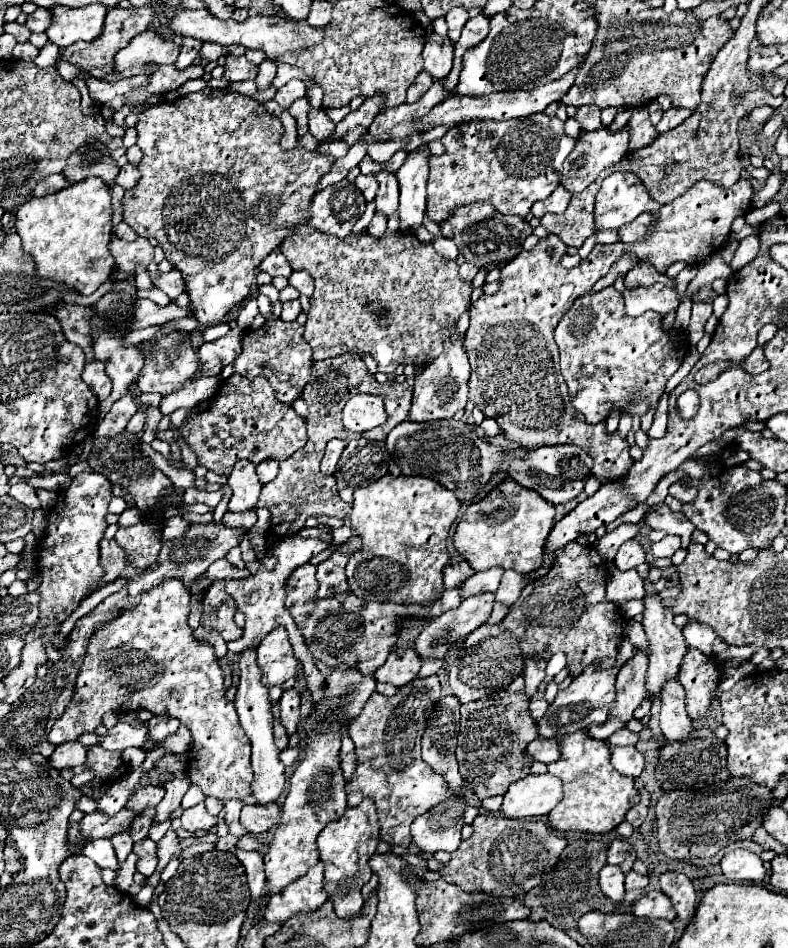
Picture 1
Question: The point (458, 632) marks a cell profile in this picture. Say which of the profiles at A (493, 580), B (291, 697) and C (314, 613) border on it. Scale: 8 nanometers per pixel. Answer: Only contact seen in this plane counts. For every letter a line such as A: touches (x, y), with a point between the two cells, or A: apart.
A: touches (479, 593)
B: apart
C: touches (447, 610)

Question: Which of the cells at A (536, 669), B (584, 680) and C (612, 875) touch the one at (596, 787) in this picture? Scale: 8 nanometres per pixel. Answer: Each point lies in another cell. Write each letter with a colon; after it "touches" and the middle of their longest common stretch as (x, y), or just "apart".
A: apart
B: touches (571, 733)
C: apart

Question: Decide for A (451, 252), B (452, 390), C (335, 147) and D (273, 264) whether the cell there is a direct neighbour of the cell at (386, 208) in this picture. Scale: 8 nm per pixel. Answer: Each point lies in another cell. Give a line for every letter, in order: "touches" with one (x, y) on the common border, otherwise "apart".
A: apart
B: apart
C: apart
D: apart

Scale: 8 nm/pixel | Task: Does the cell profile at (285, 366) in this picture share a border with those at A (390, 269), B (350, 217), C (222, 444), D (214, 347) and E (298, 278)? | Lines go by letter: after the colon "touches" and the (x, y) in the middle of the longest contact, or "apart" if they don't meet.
A: touches (307, 342)
B: apart
C: touches (269, 383)
D: touches (240, 346)
E: apart

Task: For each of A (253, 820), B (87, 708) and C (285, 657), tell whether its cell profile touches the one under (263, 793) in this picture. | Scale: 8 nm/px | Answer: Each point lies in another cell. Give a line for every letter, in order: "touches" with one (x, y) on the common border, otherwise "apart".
A: touches (266, 803)
B: touches (249, 743)
C: touches (260, 667)

